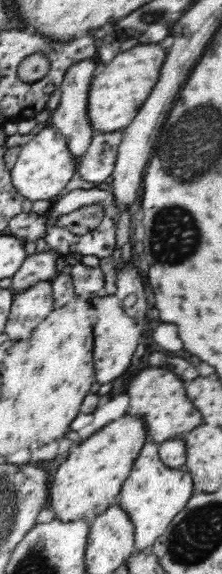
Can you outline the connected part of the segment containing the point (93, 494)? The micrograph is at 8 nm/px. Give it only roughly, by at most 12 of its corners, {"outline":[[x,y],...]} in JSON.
{"outline":[[124,414],[57,467],[53,519],[91,521],[117,503],[148,437]]}

